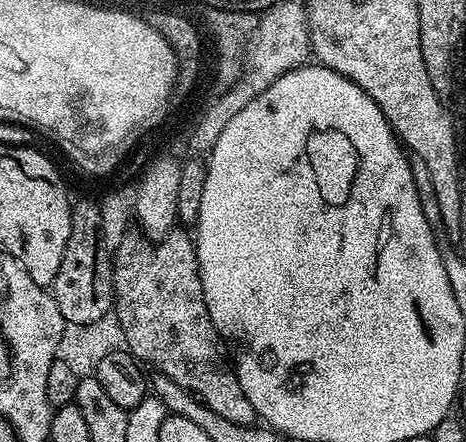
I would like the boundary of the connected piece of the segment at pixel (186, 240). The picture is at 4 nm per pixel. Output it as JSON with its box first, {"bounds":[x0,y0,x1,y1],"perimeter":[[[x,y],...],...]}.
{"bounds":[112,227,257,425],"perimeter":[[[176,227],[155,243],[143,236],[135,236],[125,236],[115,246],[112,261],[114,314],[124,332],[123,344],[127,352],[149,370],[168,376],[195,394],[215,415],[222,415],[232,423],[252,425],[257,420],[254,407],[250,407],[250,399],[246,399],[246,391],[242,391],[242,383],[238,383],[235,368],[224,362],[220,354],[221,338],[210,319],[210,311],[206,311],[193,234],[183,233],[180,227]]]}

